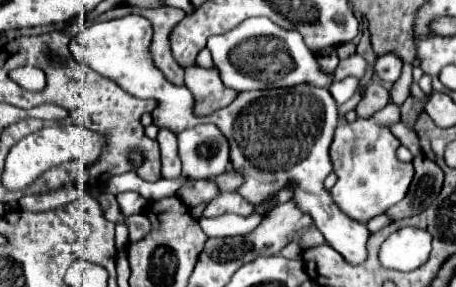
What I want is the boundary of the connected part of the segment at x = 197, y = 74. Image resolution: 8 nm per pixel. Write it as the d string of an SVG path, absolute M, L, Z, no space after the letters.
M199 65L185 69L185 85L195 95L195 113L209 115L219 107L235 101L237 91L227 89L219 79L217 69L203 69Z

